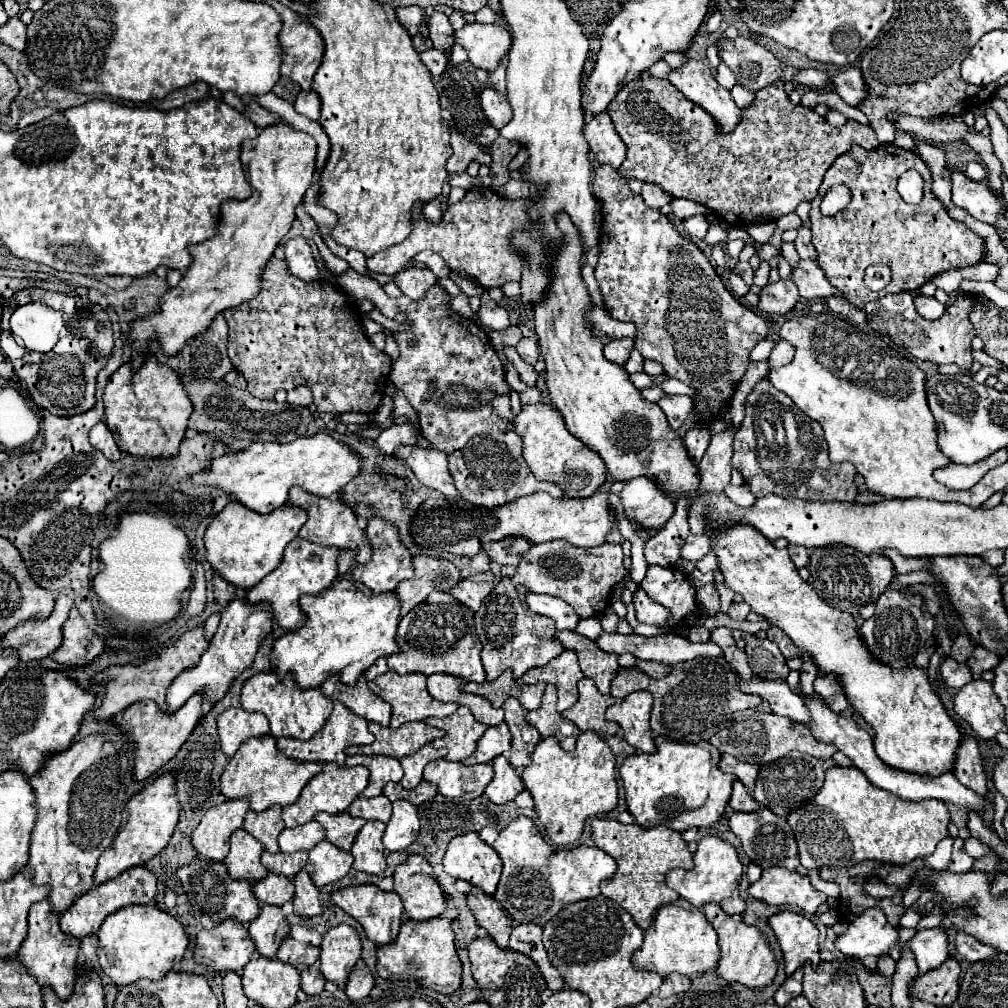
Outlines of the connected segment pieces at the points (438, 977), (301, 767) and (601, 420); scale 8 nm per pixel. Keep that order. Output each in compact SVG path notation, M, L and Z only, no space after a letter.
M433 918L425 922L407 920L401 924L401 932L395 942L381 946L377 952L377 974L385 980L417 980L425 988L433 988L441 994L453 994L461 986L461 960L453 944L451 922L445 918Z
M265 736L265 738L251 738L241 748L237 754L227 762L221 780L219 780L219 790L225 800L249 800L249 810L253 812L263 812L275 804L279 806L289 806L299 798L299 792L303 786L317 774L321 772L321 764L295 764L293 760L287 760L287 756L277 752L275 738Z
M563 214L557 216L557 224L565 242L553 260L553 284L543 302L535 308L535 332L539 338L539 352L547 366L545 376L551 402L563 414L567 430L603 458L611 480L627 482L637 476L649 476L657 480L659 488L669 492L675 502L687 498L691 506L701 496L699 466L689 458L677 432L669 428L661 408L641 398L623 366L605 360L601 340L585 322L591 296L581 278L581 260L585 252L577 228L571 224L569 216Z

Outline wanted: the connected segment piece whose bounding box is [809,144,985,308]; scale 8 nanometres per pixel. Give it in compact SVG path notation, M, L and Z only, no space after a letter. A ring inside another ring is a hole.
M883 144L871 152L863 150L861 146L853 146L847 154L841 154L833 162L833 166L827 170L823 184L819 188L819 194L813 198L811 212L809 212L813 246L819 254L817 262L823 270L825 278L829 280L829 284L835 284L835 288L841 292L841 296L857 308L863 308L867 302L877 300L877 298L887 296L887 294L893 294L893 292L917 290L939 272L945 272L951 268L963 268L963 266L975 266L981 262L981 258L985 254L983 238L979 238L975 232L971 232L965 224L953 220L947 214L943 202L939 202L935 198L935 194L931 192L931 172L929 172L927 164L915 152L903 150L895 144ZM905 170L917 170L925 180L923 200L919 204L907 204L897 192L897 180ZM833 184L845 184L851 190L851 202L845 206L845 210L837 212L835 216L823 216L819 212L819 202L823 196L819 196L819 194L825 194ZM869 264L887 264L893 272L891 282L879 292L867 290L863 284L863 272Z

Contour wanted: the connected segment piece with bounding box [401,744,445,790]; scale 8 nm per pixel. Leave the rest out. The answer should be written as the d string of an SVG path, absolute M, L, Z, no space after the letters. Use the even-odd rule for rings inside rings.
M425 744L425 746L423 746L421 750L417 750L413 756L401 758L401 766L403 766L403 770L405 770L405 776L403 776L403 780L401 780L401 786L407 788L407 790L415 788L415 786L423 780L423 778L421 778L423 768L425 768L429 762L439 760L439 758L443 758L443 756L445 756L445 748L443 748L443 750L437 750L437 748L433 748L433 744Z

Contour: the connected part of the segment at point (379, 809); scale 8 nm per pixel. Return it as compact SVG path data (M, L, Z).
M381 794L377 798L357 798L351 802L347 808L351 816L359 816L365 820L379 820L379 822L389 822L391 818L391 802Z

